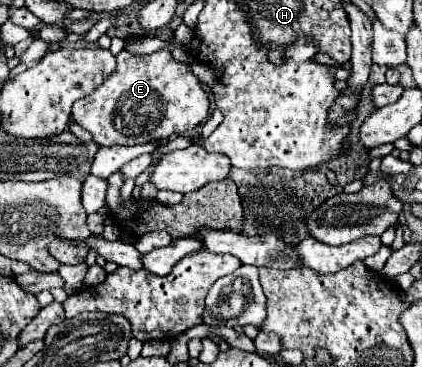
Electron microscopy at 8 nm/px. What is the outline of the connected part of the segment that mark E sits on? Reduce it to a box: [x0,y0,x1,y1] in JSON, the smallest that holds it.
[72,50,210,146]

